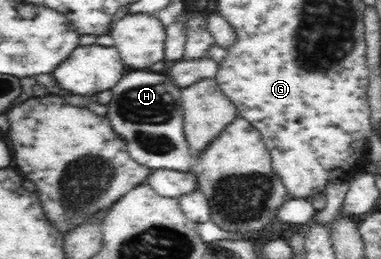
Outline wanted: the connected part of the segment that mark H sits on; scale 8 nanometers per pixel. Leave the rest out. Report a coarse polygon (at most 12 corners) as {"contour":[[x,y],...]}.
{"contour":[[133,70],[107,117],[151,170],[191,172],[182,88]]}

